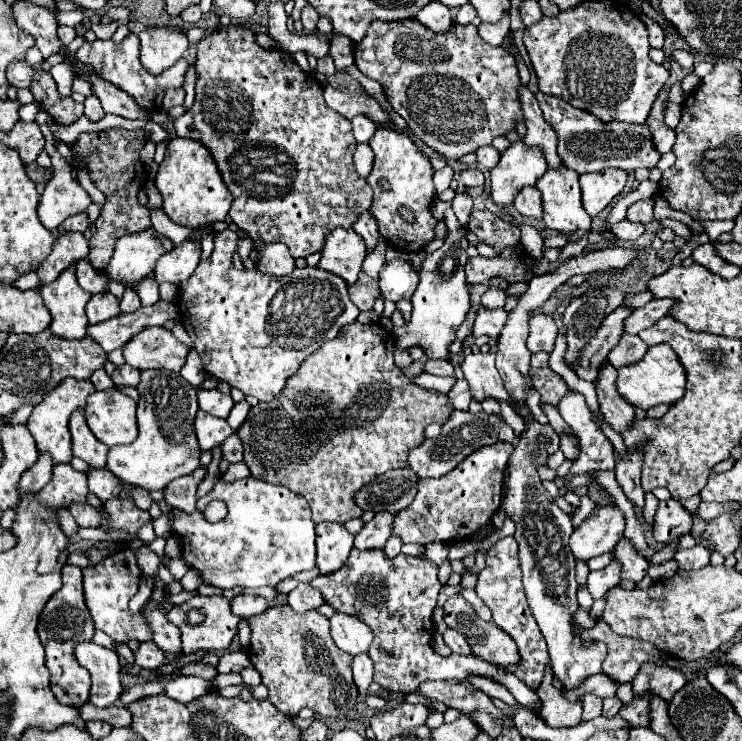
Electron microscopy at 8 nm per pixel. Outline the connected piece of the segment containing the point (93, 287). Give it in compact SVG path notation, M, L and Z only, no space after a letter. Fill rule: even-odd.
M82 259L76 263L76 279L78 279L80 287L86 289L88 293L104 293L108 283L112 281L106 275L106 271L92 267L88 259Z

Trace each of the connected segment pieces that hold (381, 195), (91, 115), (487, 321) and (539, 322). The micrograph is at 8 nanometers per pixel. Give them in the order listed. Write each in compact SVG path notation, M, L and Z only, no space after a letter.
M380 127L376 129L368 145L376 153L374 169L366 181L374 189L374 203L370 211L378 221L378 231L388 241L388 245L398 251L420 251L428 241L434 239L436 219L430 215L430 205L434 197L434 169L428 157L414 145L414 141L406 133Z
M86 97L84 101L84 115L90 119L90 121L100 121L104 117L104 109L100 107L100 101L96 97Z
M480 307L476 313L476 321L474 321L474 329L472 335L480 337L480 335L488 335L488 337L498 337L504 323L508 321L508 313L504 307L498 309L488 309L488 307Z
M534 313L530 317L530 335L526 341L526 347L536 353L536 351L552 351L554 349L554 341L556 341L558 329L556 323L550 315L546 313Z

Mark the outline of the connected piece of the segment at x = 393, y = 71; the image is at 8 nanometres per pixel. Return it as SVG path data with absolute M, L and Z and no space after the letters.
M416 19L392 23L374 21L366 31L366 37L354 47L354 57L356 67L382 85L390 107L408 123L412 133L446 159L460 159L482 145L490 145L494 137L508 135L516 129L516 123L524 123L516 59L504 47L484 43L472 23L454 23L448 33L436 35L424 29Z

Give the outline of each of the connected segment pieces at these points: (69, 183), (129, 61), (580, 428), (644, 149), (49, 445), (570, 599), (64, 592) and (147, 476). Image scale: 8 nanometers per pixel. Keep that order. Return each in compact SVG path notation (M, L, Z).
M40 111L40 113L36 115L36 121L40 123L40 127L42 127L42 131L44 131L44 137L48 139L46 153L50 155L50 159L52 159L52 169L54 169L54 171L52 171L52 177L50 177L50 181L46 183L46 189L44 189L42 197L40 197L38 217L40 217L40 221L44 223L44 227L52 231L52 229L60 227L60 223L62 223L66 217L76 215L76 213L80 213L80 211L86 211L86 207L90 205L92 199L90 199L90 195L84 191L84 187L78 183L72 167L70 167L70 165L66 163L66 159L56 151L56 147L54 147L54 137L52 137L52 131L50 131L50 123L52 123L50 115L48 115L46 111Z
M130 33L122 43L112 43L112 41L102 41L102 39L94 39L92 43L84 43L78 51L76 51L78 59L82 59L82 63L92 63L92 67L96 67L96 71L100 71L100 77L110 81L112 85L116 85L118 89L126 91L140 107L144 107L146 111L156 111L162 107L162 97L166 89L172 87L180 87L184 83L186 71L188 71L188 61L180 59L180 63L176 63L174 67L170 67L168 71L164 71L164 75L148 75L148 71L144 71L144 67L140 65L140 47L138 47L138 35Z
M568 391L560 405L558 405L558 411L562 415L562 419L568 423L568 427L572 429L572 433L578 437L580 441L580 455L576 457L576 463L572 465L570 473L564 478L564 485L567 491L573 491L568 485L568 479L572 479L574 475L580 475L580 473L586 473L586 471L614 471L616 467L616 453L614 453L614 447L612 443L608 441L608 437L602 433L602 429L596 425L596 421L592 421L592 413L584 401L584 395L580 395L578 391Z
M538 93L536 99L540 103L546 123L558 135L558 155L568 169L582 175L582 173L604 171L604 169L622 169L622 171L634 171L638 167L652 169L658 165L662 155L654 147L652 133L646 123L640 125L624 123L624 121L604 123L598 117L594 117L590 111L576 109L560 97Z
M64 379L60 387L44 395L42 403L38 403L28 419L28 429L38 445L38 453L48 453L52 457L52 463L70 463L72 459L72 449L70 449L70 431L68 431L68 419L70 415L86 403L86 397L94 393L96 389L92 387L90 381L84 379Z
M536 419L526 423L518 445L514 447L508 465L504 469L504 495L500 509L516 523L514 539L518 541L518 557L524 573L524 589L538 621L540 631L548 643L550 663L554 675L562 683L564 691L572 691L584 683L584 679L600 673L607 655L605 644L593 644L589 650L582 645L578 633L572 631L572 615L578 607L576 601L576 559L568 547L568 539L574 531L570 515L566 515L544 489L537 468L546 465L548 457L559 449L560 437L552 425L542 425Z
M74 565L62 567L62 587L56 591L50 601L46 603L40 623L38 623L38 635L46 649L46 667L50 669L50 687L56 695L56 699L62 705L70 707L82 707L88 701L90 695L90 679L88 669L80 667L74 649L82 641L92 641L94 635L94 621L90 617L90 611L84 603L84 591L82 591L82 569Z
M146 369L140 375L140 383L136 389L140 395L140 401L138 401L138 439L132 445L112 447L108 451L106 465L124 483L140 485L140 487L146 487L150 491L156 491L156 489L166 487L170 481L174 481L178 477L192 475L200 467L200 447L196 443L196 433L194 433L194 417L198 411L198 397L196 397L196 389L186 379L182 379L180 373L160 371L160 369Z

